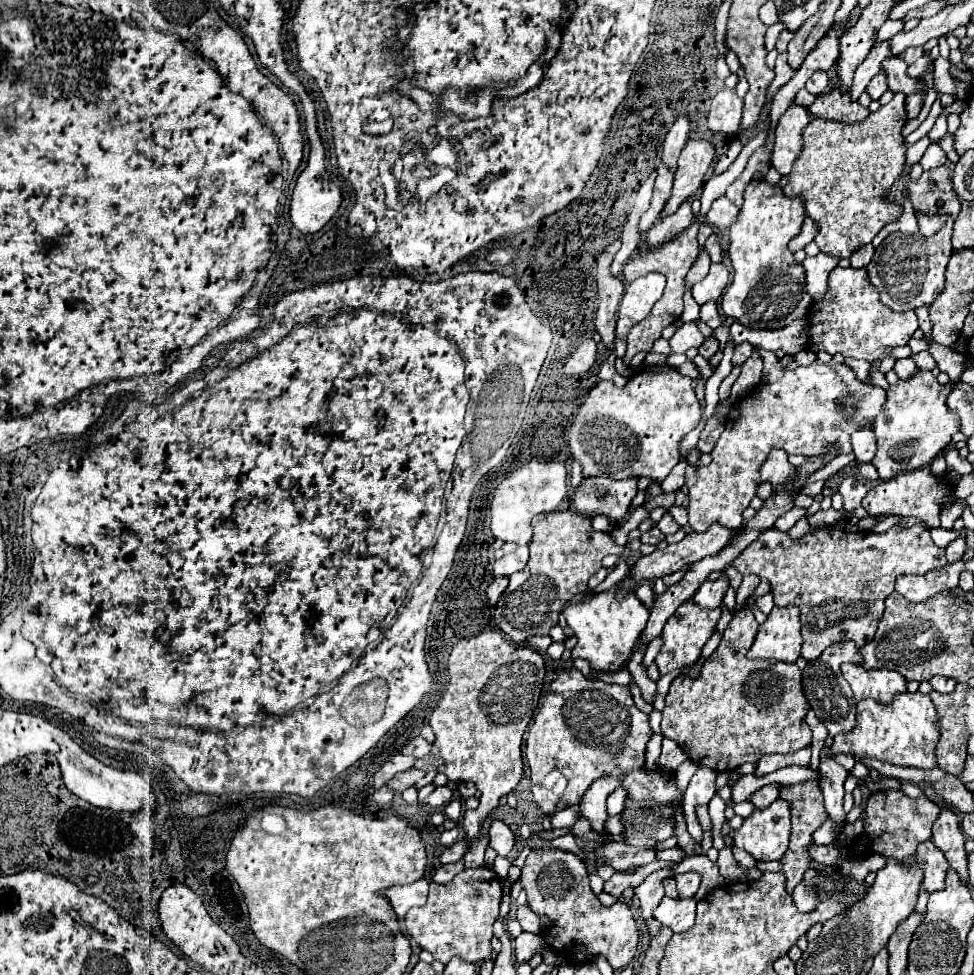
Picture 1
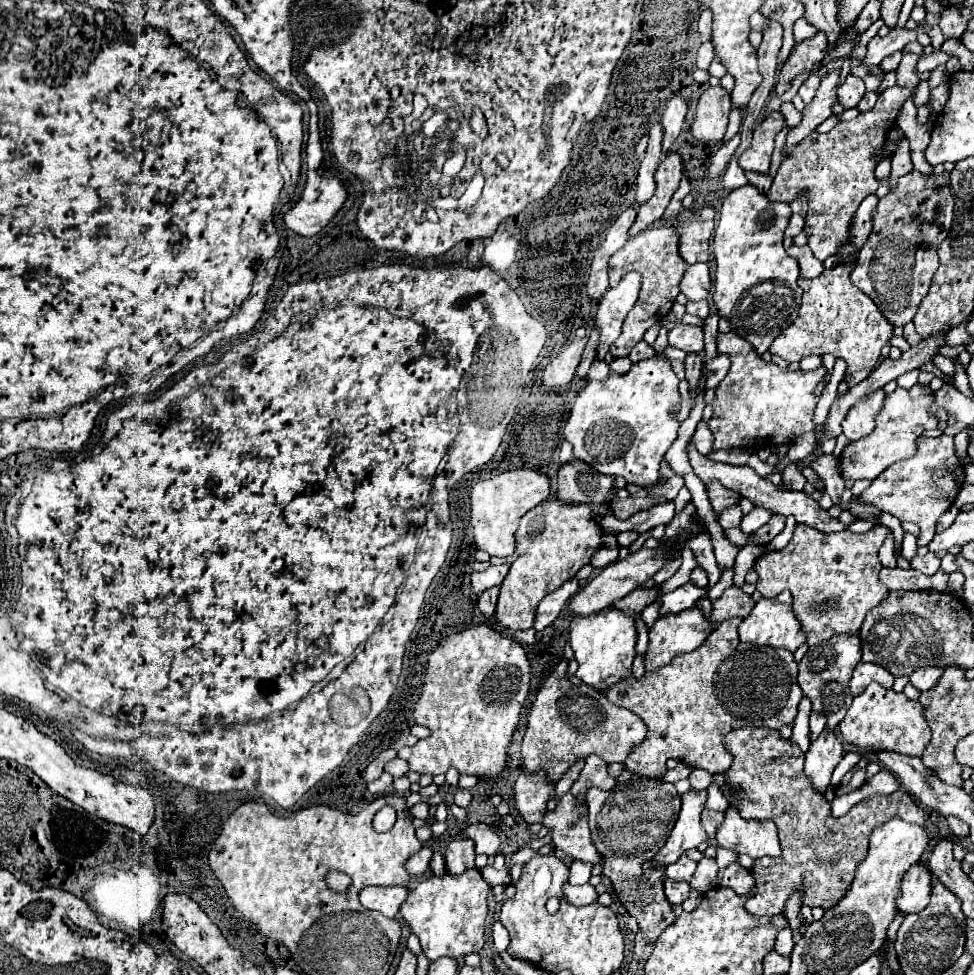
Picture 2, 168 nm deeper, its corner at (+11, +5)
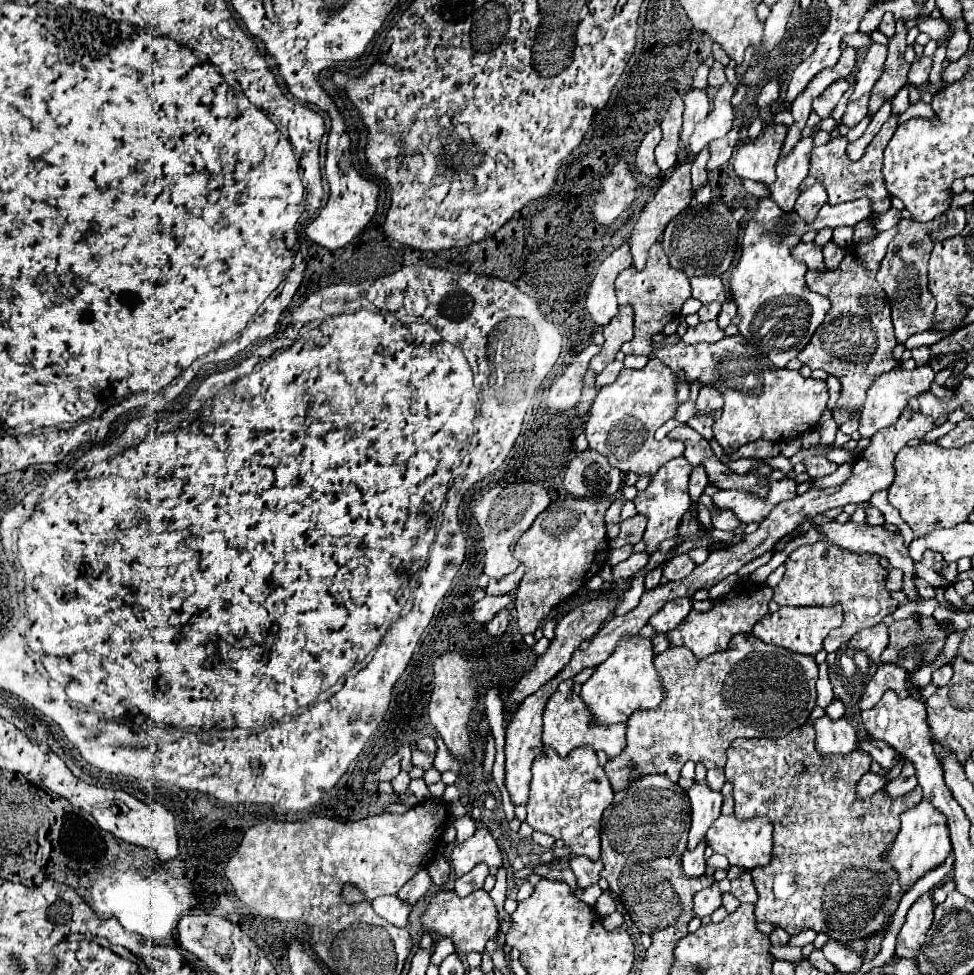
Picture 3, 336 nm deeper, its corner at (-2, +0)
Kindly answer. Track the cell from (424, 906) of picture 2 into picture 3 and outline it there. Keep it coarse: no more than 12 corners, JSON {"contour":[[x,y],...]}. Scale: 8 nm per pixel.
{"contour":[[485,889],[439,891],[423,929],[459,955],[483,953],[499,929]]}

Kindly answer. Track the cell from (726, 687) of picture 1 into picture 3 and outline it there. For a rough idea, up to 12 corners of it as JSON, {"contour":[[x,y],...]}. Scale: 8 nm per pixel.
{"contour":[[737,633],[655,655],[665,699],[627,721],[613,791],[737,737],[785,737],[815,707],[809,655]]}

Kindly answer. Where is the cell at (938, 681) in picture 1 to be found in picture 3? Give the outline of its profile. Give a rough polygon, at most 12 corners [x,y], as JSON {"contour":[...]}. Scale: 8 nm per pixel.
{"contour":[[951,663],[939,667],[933,673],[937,687],[949,683],[953,675]]}

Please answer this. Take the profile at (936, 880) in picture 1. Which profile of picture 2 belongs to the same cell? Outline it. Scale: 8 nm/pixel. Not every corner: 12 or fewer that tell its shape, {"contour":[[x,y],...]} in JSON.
{"contour":[[912,866],[902,880],[896,910],[918,914],[930,902],[930,872]]}

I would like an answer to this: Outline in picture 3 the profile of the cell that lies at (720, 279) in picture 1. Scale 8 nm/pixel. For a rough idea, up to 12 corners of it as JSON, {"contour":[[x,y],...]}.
{"contour":[[717,275],[691,277],[693,297],[703,305],[725,301]]}

